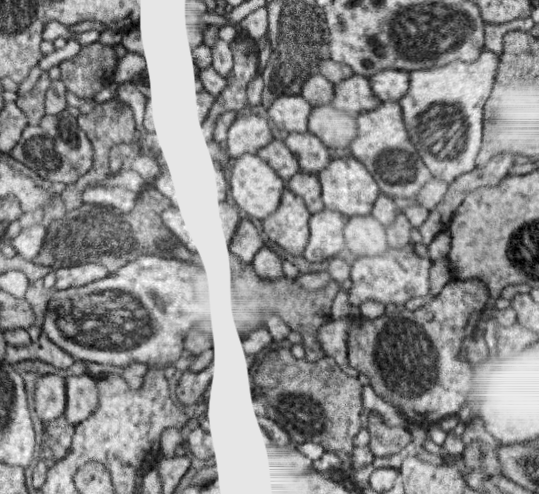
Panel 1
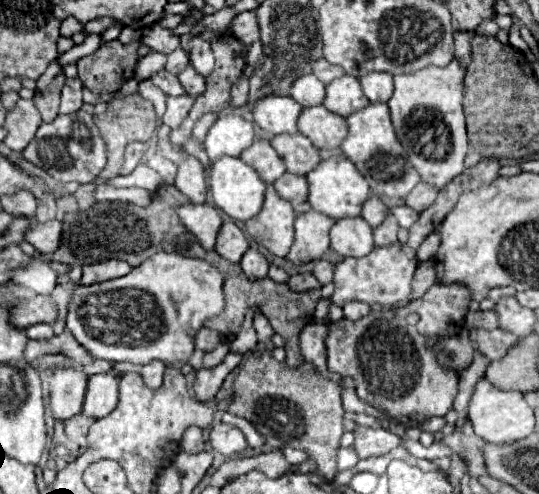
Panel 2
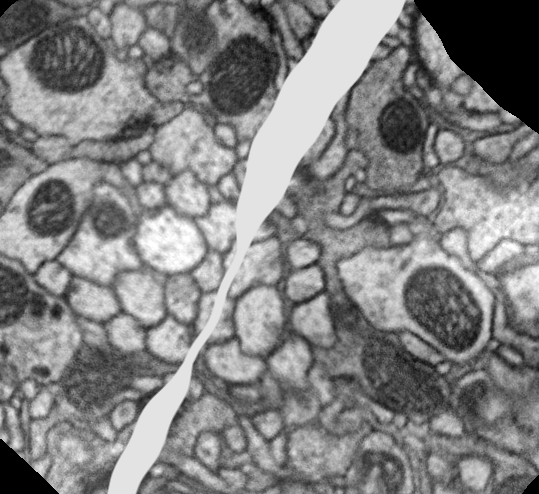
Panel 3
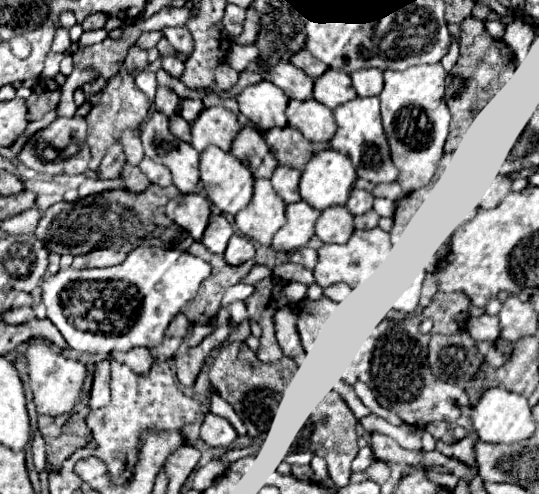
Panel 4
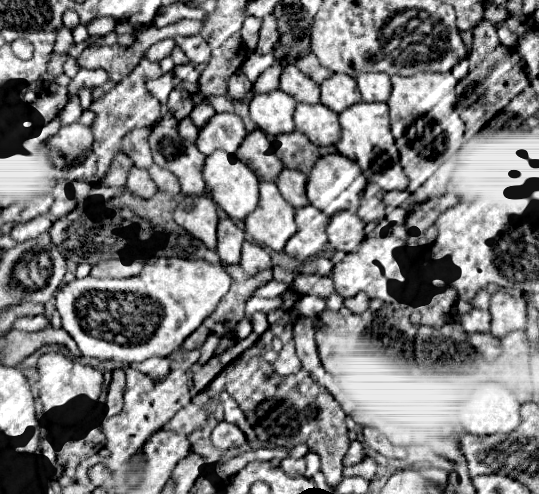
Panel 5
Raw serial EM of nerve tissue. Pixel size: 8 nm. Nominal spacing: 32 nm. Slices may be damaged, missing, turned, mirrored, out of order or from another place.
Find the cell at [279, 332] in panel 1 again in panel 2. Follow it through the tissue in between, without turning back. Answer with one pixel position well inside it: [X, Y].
[265, 332]

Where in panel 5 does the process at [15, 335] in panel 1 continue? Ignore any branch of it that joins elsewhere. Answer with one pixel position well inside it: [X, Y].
[34, 324]

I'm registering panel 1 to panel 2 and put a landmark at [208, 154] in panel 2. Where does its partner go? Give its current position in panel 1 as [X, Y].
[228, 151]

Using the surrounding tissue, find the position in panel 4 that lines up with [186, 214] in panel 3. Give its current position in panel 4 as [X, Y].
[329, 211]

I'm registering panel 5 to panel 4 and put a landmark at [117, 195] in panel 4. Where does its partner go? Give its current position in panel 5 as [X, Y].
[127, 201]

